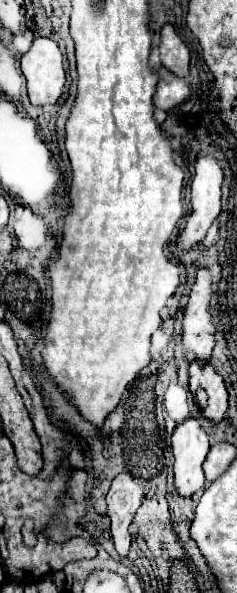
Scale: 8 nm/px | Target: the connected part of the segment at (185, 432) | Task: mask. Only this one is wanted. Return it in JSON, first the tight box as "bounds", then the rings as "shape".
{"bounds":[171,417,211,497],"shape":[[[187,417],[175,427],[171,445],[175,457],[175,489],[183,497],[193,497],[205,483],[201,465],[209,453],[211,439],[197,417]]]}

